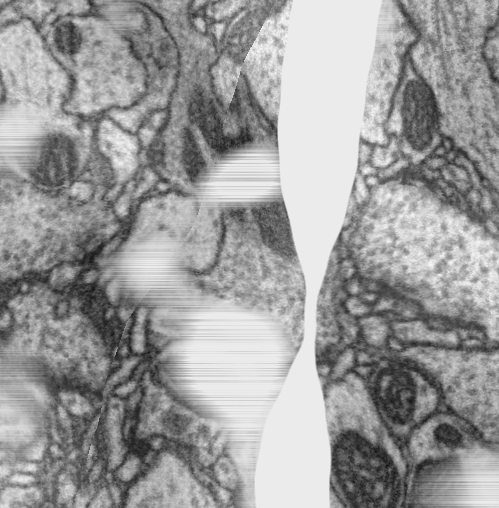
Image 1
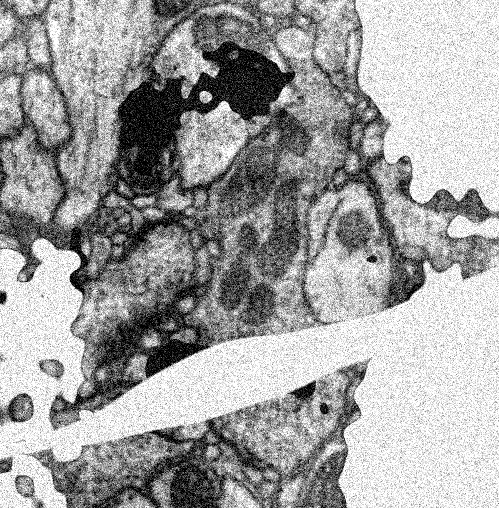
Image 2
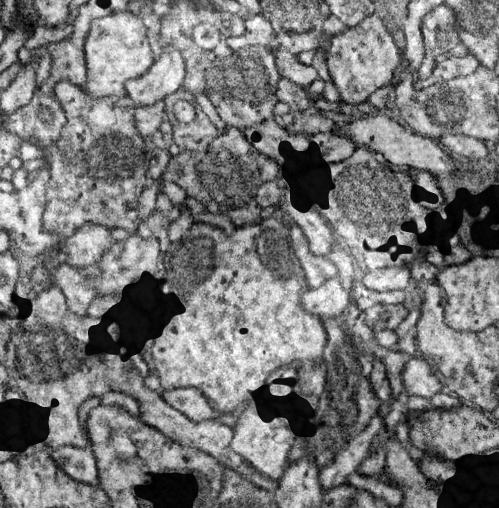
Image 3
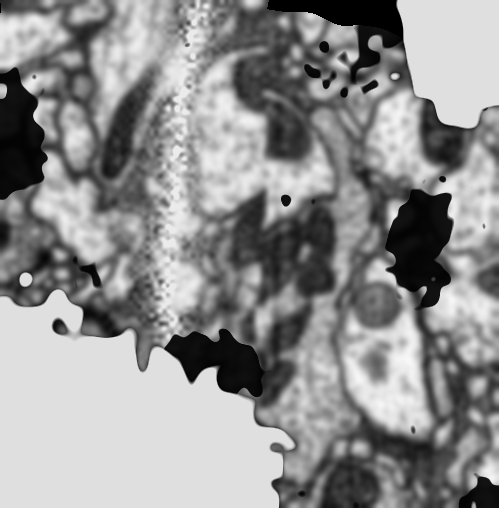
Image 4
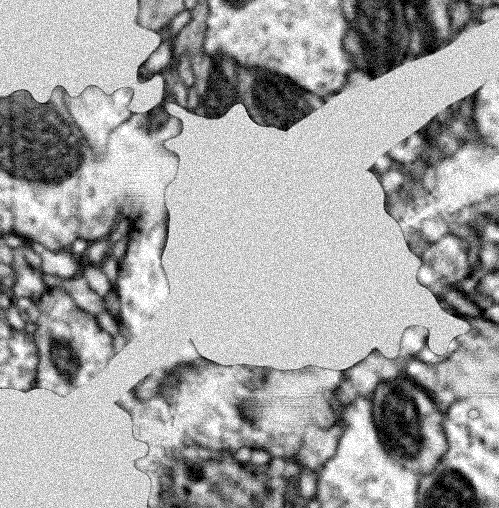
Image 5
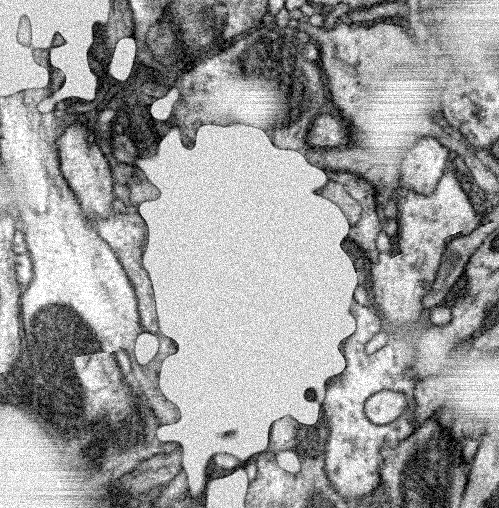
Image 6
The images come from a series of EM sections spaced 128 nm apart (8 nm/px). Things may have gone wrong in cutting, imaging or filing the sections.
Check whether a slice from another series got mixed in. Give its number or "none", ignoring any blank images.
3

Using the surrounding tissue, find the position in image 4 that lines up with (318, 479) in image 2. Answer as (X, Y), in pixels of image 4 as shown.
(321, 486)

